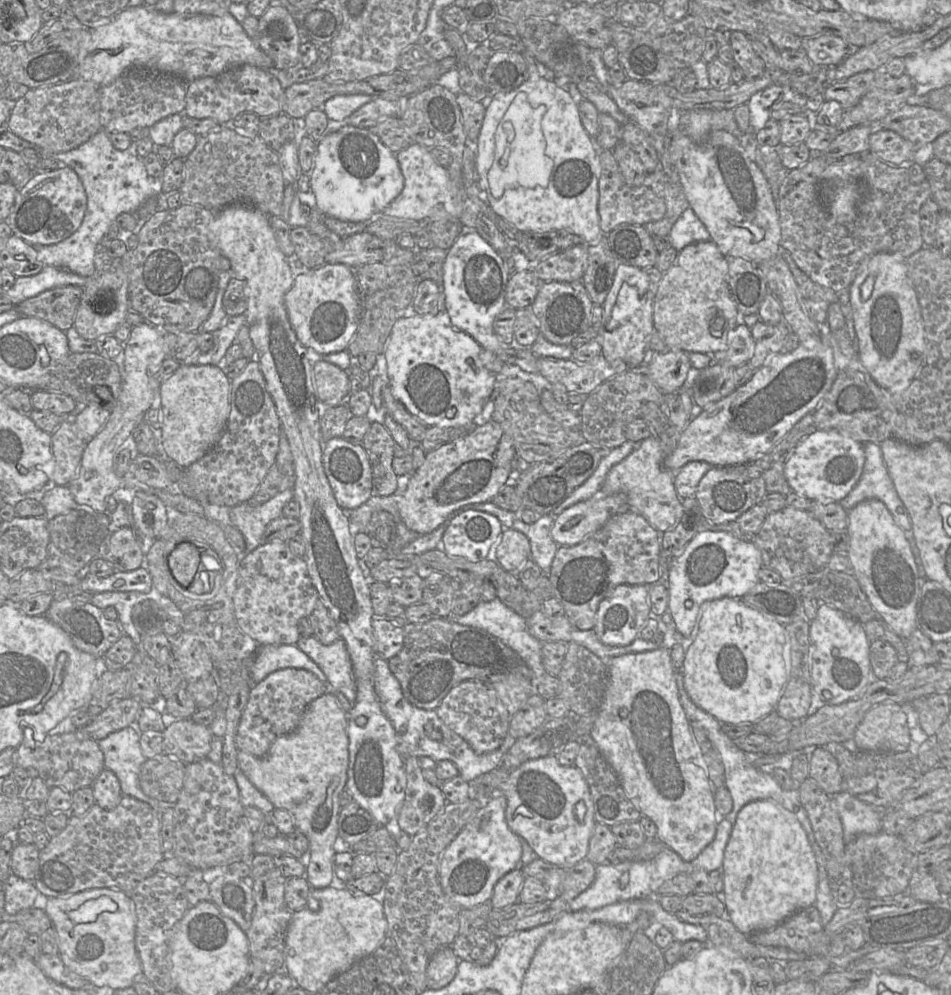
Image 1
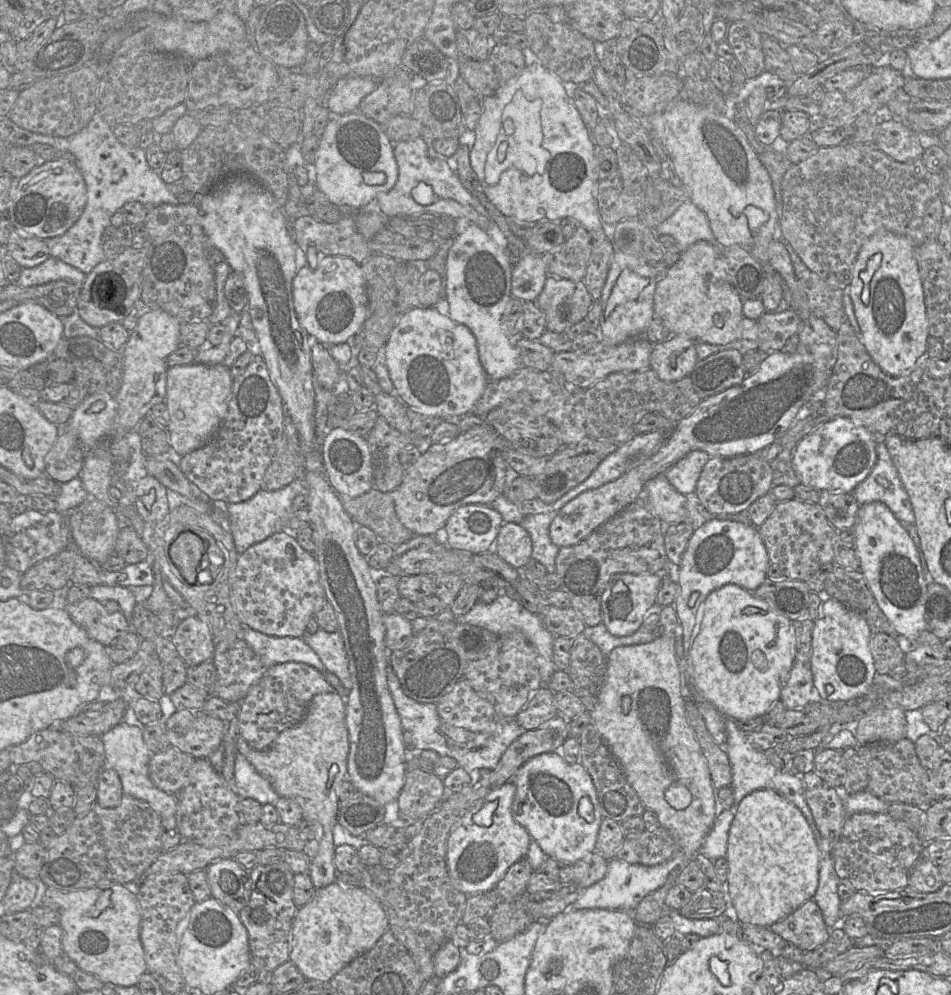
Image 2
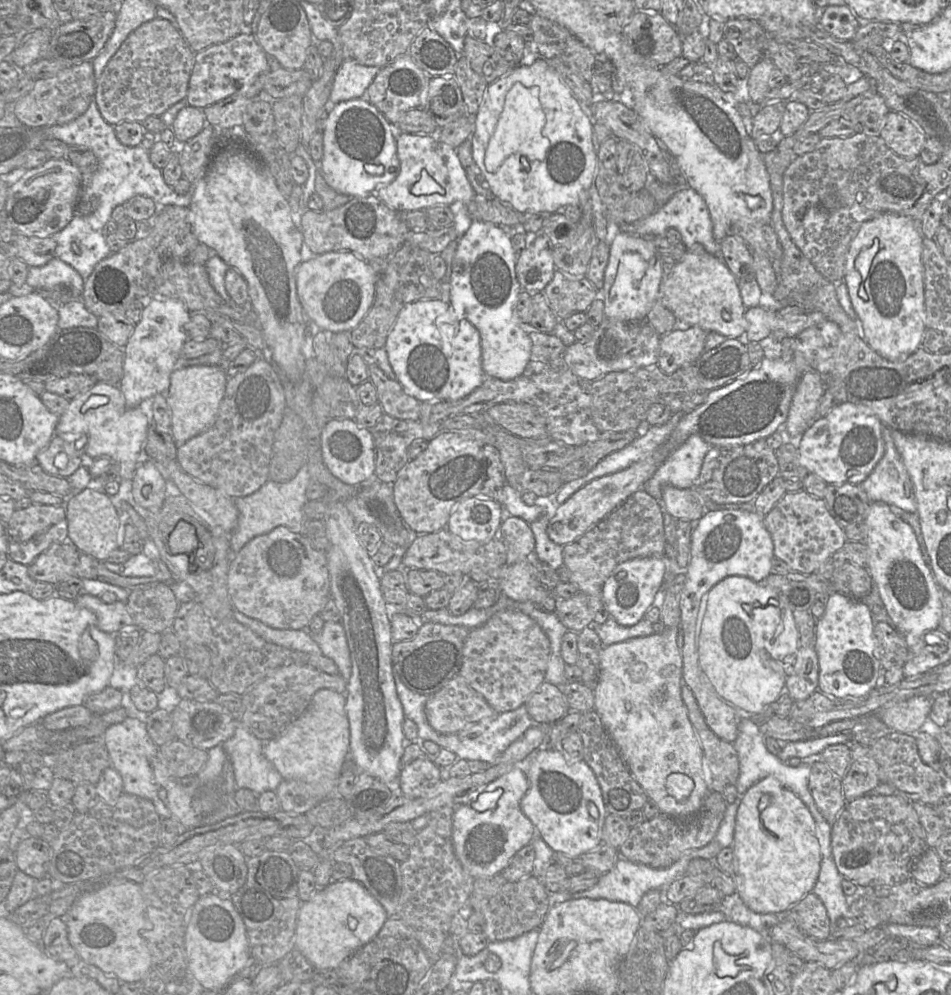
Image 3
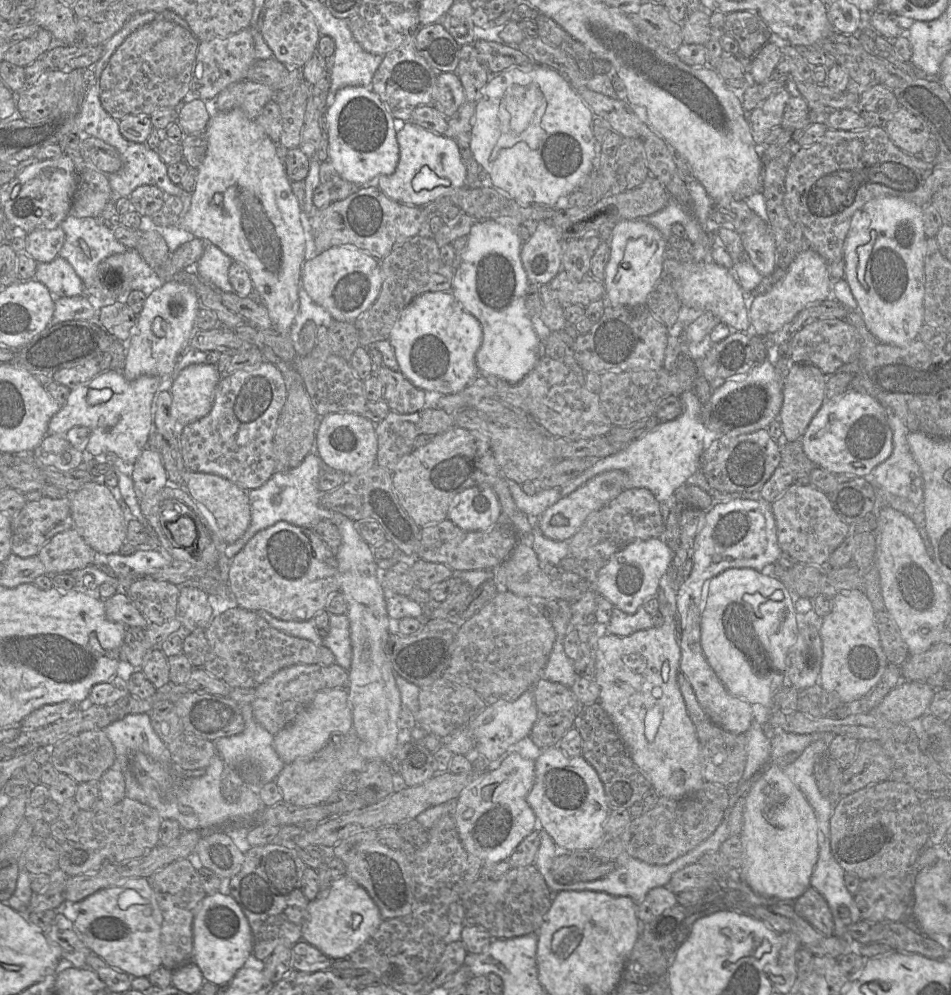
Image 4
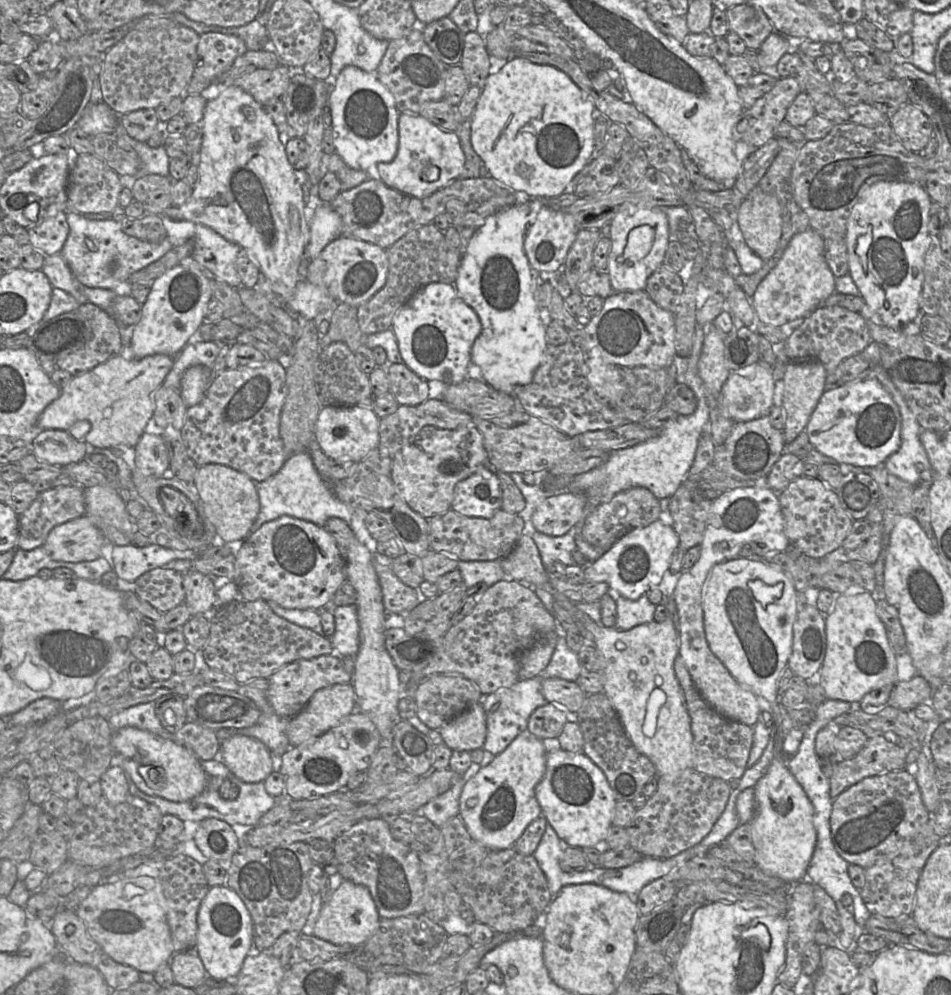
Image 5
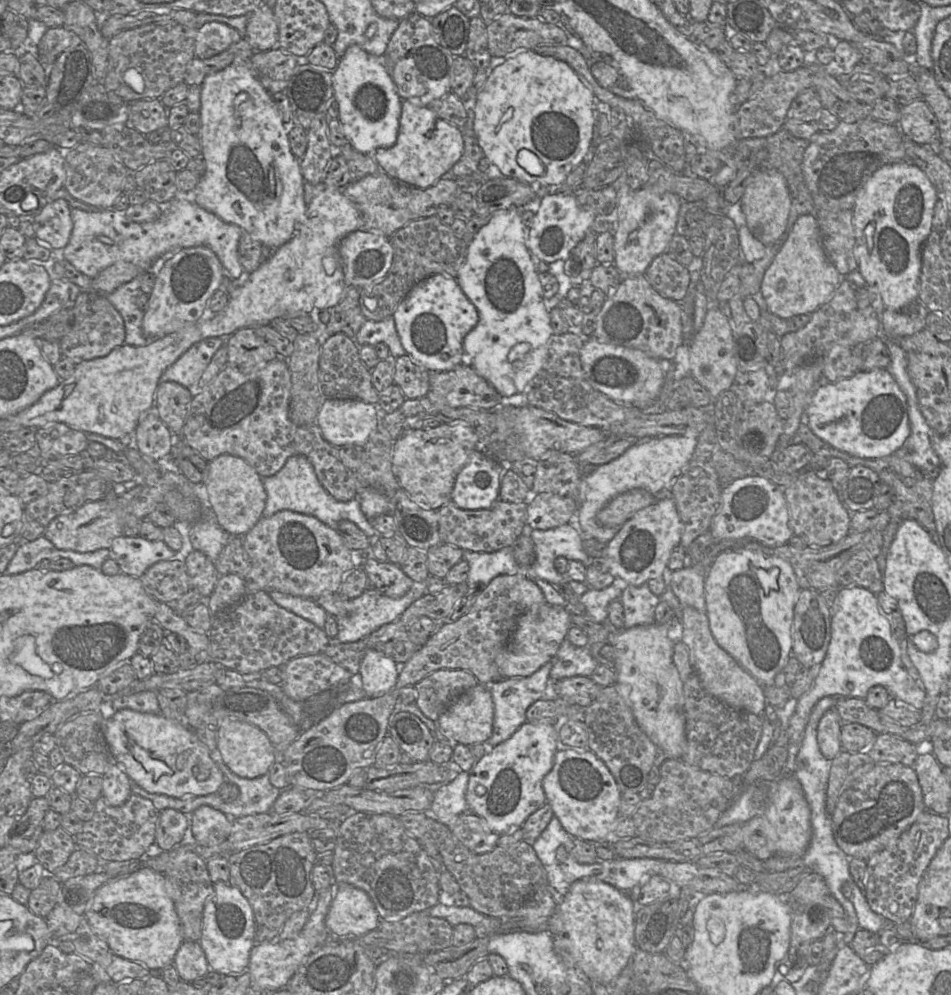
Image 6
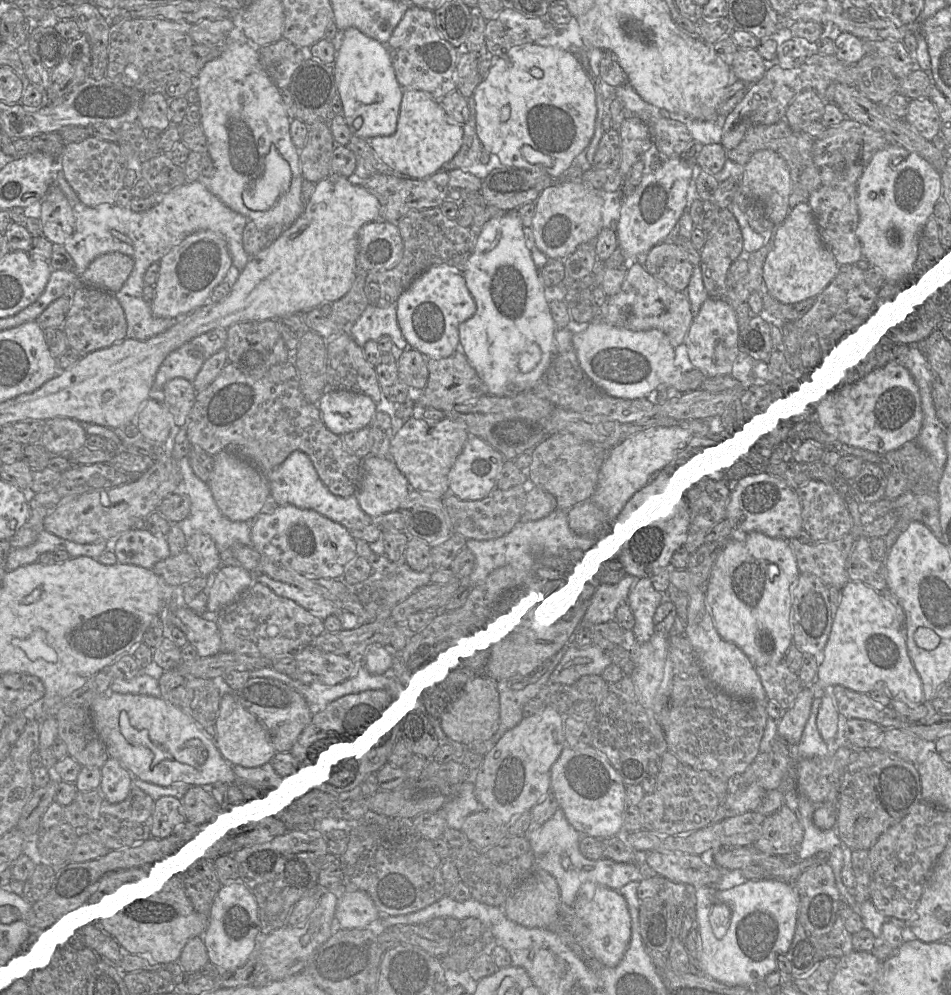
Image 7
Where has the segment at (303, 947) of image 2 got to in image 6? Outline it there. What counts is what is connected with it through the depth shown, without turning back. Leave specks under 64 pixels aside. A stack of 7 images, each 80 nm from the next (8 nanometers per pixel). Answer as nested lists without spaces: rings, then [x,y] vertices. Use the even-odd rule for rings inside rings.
[[[338,883],[338,891],[332,899],[325,919],[329,934],[337,939],[355,939],[361,937],[379,925],[379,914],[370,896],[360,888],[347,883]]]

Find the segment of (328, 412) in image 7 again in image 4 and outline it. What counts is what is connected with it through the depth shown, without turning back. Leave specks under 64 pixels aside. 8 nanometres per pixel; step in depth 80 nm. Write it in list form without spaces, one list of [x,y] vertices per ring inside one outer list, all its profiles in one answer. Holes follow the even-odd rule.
[[[330,413],[320,418],[315,444],[322,464],[347,476],[365,471],[376,463],[378,442],[375,424],[361,414]]]

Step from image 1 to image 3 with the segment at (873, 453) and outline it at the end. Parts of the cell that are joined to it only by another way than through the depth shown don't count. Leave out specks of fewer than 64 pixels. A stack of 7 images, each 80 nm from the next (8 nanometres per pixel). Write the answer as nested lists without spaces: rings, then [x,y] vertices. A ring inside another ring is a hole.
[[[883,427],[885,454],[860,485],[872,503],[883,502],[890,507],[917,512],[914,486],[895,447],[892,432],[892,429]]]

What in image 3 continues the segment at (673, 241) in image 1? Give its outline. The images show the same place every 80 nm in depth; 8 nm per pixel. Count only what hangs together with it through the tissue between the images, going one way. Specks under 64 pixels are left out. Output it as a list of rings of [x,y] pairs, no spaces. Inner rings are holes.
[[[685,187],[675,193],[662,207],[658,208],[651,215],[637,220],[621,230],[631,234],[647,237],[664,237],[665,231],[669,228],[675,228],[681,235],[682,243],[691,248],[693,244],[700,244],[711,254],[720,255],[720,245],[713,235],[713,224],[709,214],[707,204],[703,197],[695,190]]]

